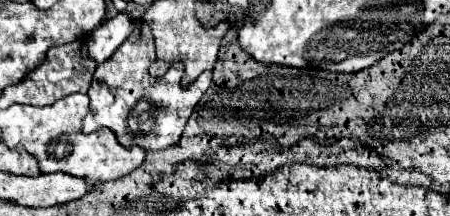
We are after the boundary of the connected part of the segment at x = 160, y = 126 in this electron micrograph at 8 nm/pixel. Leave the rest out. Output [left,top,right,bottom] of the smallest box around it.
[83,21,211,151]

